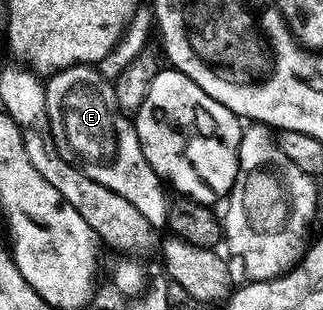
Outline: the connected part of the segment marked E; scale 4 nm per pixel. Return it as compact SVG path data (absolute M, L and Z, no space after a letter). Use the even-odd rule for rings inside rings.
M78 64L52 75L45 82L46 111L61 110L65 142L77 153L76 161L86 176L135 204L136 210L143 212L152 226L164 227L171 211L171 201L165 195L166 183L147 164L136 125L130 119L128 122L125 119L128 117L117 109L113 82L97 70L100 69L93 64Z

